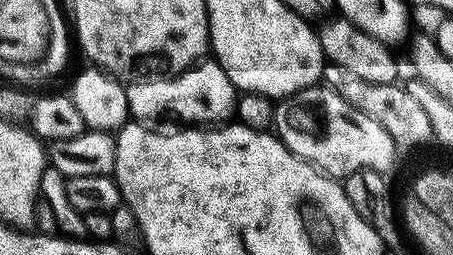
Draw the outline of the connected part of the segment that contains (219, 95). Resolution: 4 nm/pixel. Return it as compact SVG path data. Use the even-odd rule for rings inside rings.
M214 62L196 63L187 71L170 78L135 78L126 85L126 89L129 113L139 122L155 122L151 120L158 116L176 116L183 120L179 122L191 126L215 126L235 116L235 83Z

